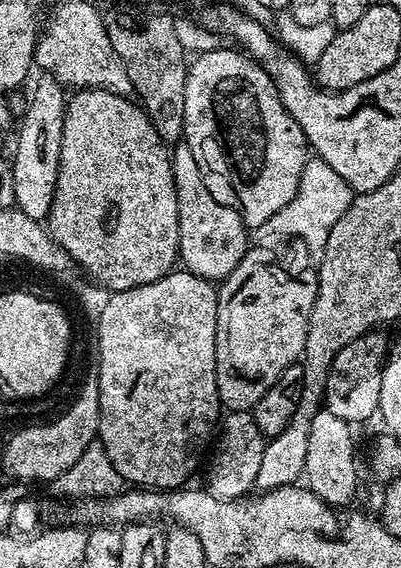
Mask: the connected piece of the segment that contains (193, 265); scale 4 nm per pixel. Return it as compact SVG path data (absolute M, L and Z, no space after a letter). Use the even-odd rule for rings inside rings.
M184 143L172 146L173 178L175 179L175 199L179 207L179 261L188 272L199 275L203 279L220 283L239 267L243 255L251 247L250 230L243 219L231 207L223 207L211 191L207 191L207 183L203 183L203 171L199 171L199 163L195 163L195 155L191 155L191 147Z

